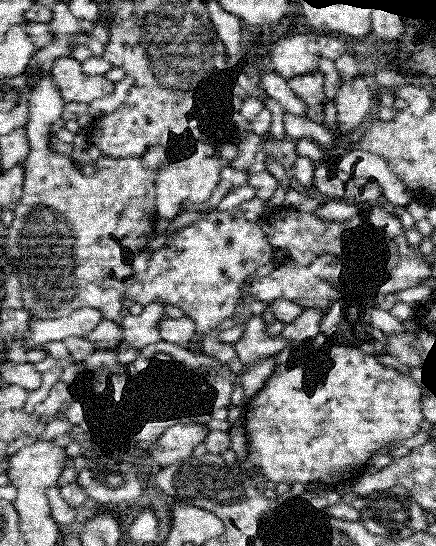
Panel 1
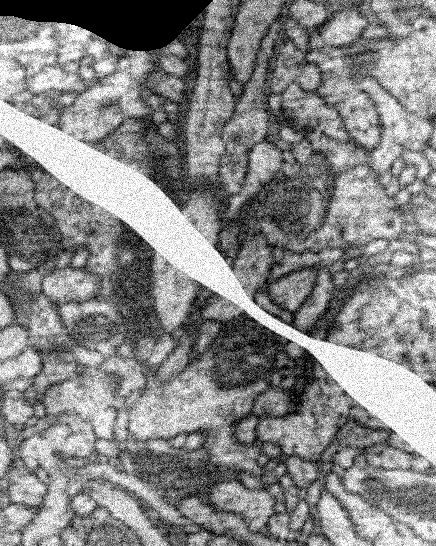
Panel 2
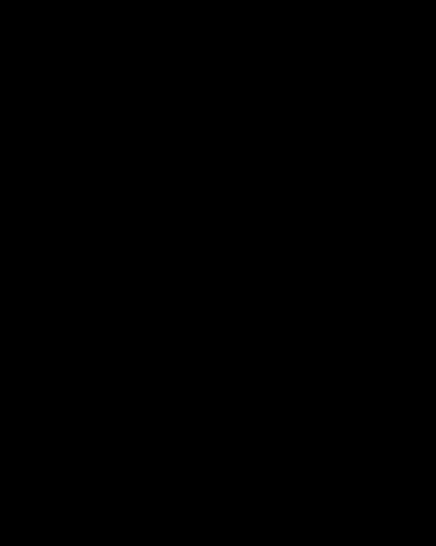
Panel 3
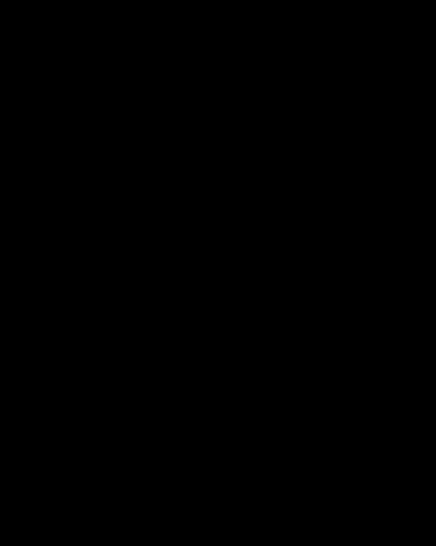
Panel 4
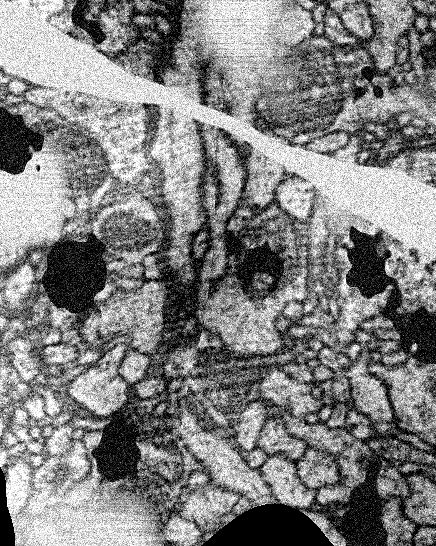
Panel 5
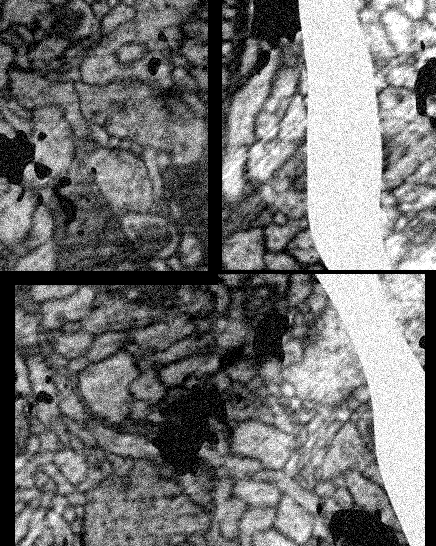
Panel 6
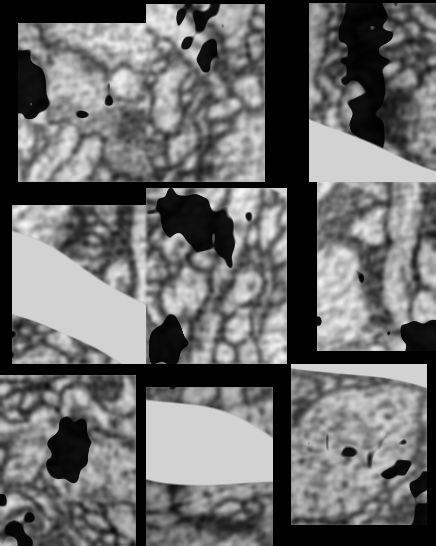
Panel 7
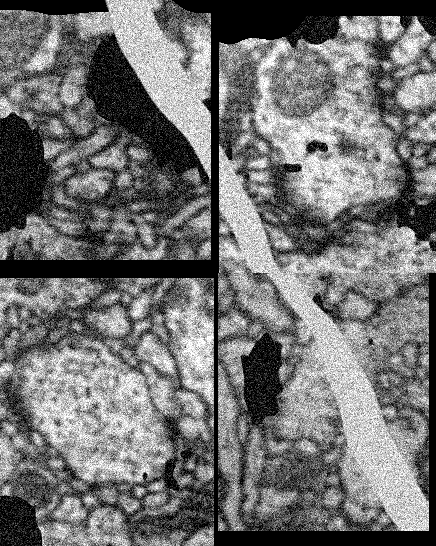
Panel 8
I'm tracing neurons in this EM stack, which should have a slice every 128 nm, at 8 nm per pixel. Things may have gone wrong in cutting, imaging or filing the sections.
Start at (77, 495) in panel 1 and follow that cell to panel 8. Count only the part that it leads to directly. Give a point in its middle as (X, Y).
(332, 497)

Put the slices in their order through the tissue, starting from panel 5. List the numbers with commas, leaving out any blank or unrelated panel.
5, 2, 6, 7, 8, 1

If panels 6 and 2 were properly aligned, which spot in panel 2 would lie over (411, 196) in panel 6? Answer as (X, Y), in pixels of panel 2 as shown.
(341, 248)

